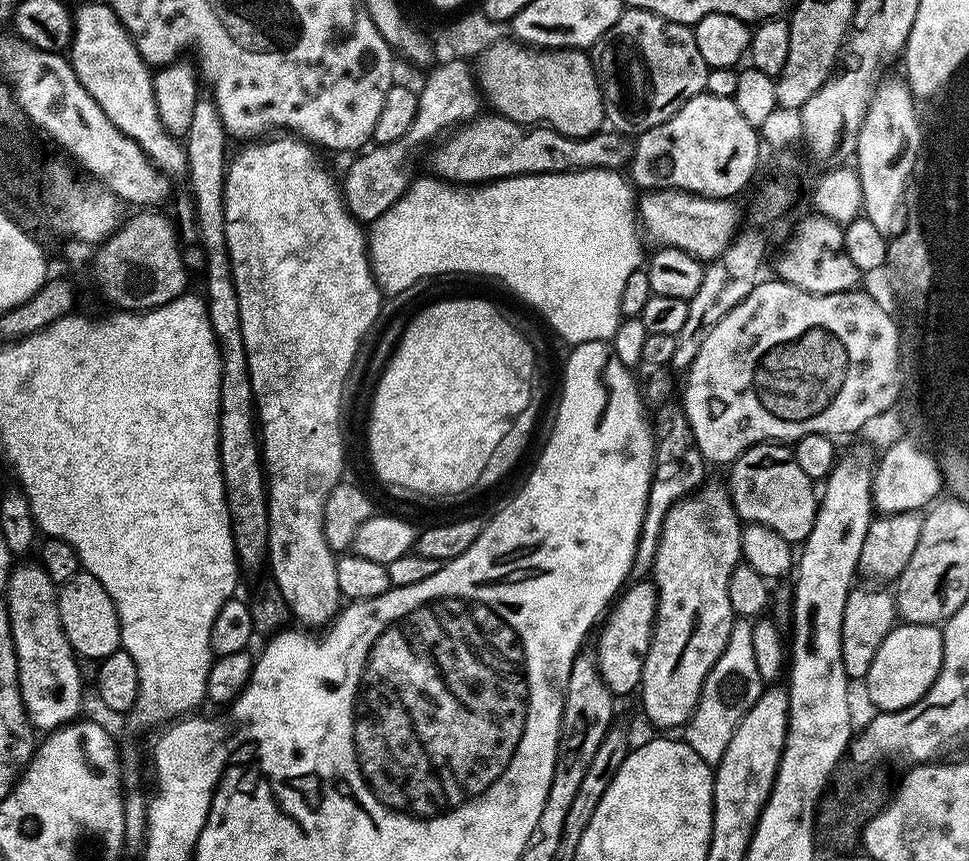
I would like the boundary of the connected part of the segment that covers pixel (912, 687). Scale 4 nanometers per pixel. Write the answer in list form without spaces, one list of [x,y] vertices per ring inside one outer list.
[[[897,623],[890,634],[878,646],[874,663],[864,677],[863,687],[868,687],[868,700],[873,709],[881,712],[897,712],[906,706],[914,706],[930,690],[938,670],[942,666],[943,631],[935,624]]]

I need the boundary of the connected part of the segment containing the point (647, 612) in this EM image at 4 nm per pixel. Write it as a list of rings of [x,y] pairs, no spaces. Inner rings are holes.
[[[640,578],[637,584],[629,583],[621,591],[603,621],[604,629],[603,624],[599,629],[600,637],[594,645],[596,665],[613,697],[621,698],[620,696],[628,696],[631,692],[633,695],[639,689],[642,666],[650,650],[652,630],[656,627],[657,606],[655,583],[651,579]]]

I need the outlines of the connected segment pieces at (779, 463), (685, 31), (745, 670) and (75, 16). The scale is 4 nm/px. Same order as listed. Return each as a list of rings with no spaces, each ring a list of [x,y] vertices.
[[[787,443],[756,444],[733,460],[727,472],[726,487],[744,524],[766,526],[774,534],[782,534],[793,546],[808,537],[816,521],[818,488],[798,466],[796,453]]]
[[[641,8],[625,10],[594,45],[594,67],[607,123],[621,134],[639,134],[669,120],[686,101],[705,91],[709,69],[698,50],[696,33],[689,25],[670,22]]]
[[[746,618],[733,621],[726,650],[707,675],[700,691],[699,704],[682,732],[685,743],[691,746],[700,758],[713,766],[720,763],[738,722],[756,704],[764,689],[754,659],[752,625],[753,623]]]
[[[111,3],[75,5],[72,13],[72,46],[70,59],[78,82],[86,86],[90,98],[102,106],[102,114],[126,138],[141,147],[156,169],[169,178],[183,177],[188,170],[183,143],[162,126],[158,106],[154,106],[153,69],[144,61],[132,41],[132,35],[122,26]]]

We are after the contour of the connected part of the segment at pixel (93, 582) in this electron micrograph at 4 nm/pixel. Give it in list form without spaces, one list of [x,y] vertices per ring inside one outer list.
[[[83,570],[76,572],[74,578],[70,578],[59,589],[58,599],[60,621],[66,638],[72,643],[73,652],[101,661],[121,647],[120,619],[116,613],[116,604],[110,594],[106,594],[102,582],[94,578],[94,574]]]

